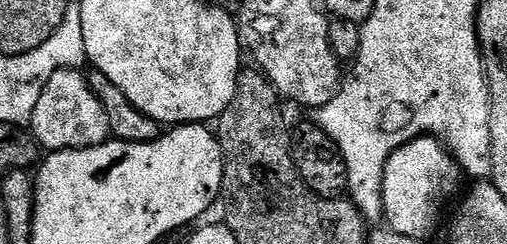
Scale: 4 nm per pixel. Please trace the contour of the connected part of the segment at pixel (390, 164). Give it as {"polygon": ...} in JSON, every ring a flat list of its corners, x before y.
{"polygon":[[422,136,400,146,385,165,382,176,384,217,433,218,445,206,449,193,457,186,459,167,452,154,432,136]]}

